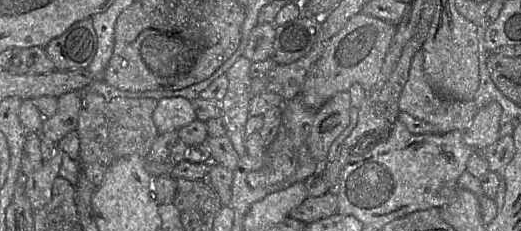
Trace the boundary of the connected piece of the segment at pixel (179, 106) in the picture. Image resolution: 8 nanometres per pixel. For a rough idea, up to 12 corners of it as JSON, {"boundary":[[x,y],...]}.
{"boundary":[[158,100],[152,117],[159,134],[197,119],[191,101]]}

